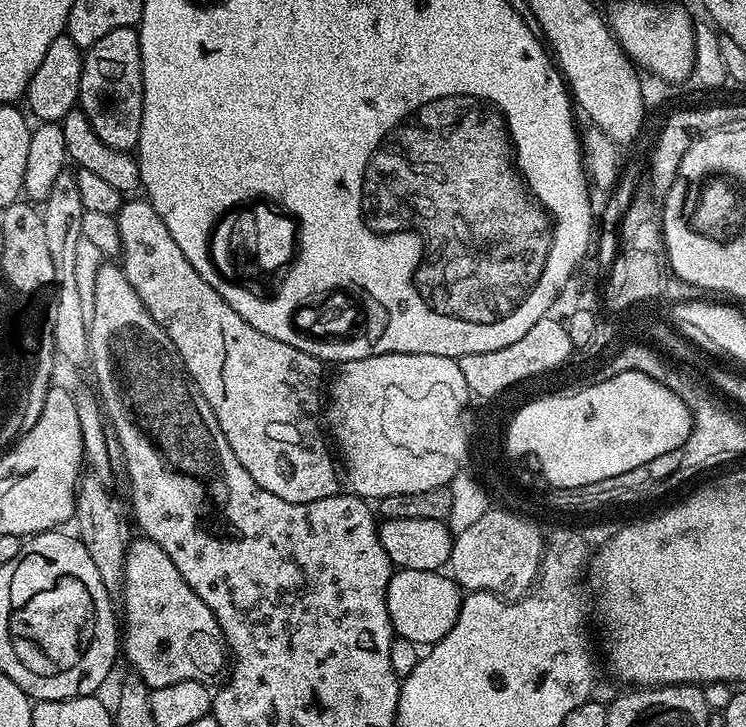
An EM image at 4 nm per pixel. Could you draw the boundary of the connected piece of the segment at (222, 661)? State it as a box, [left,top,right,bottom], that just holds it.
[122,538,230,689]

